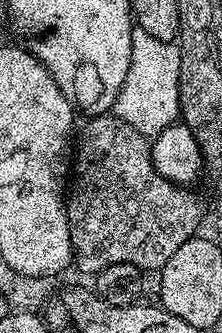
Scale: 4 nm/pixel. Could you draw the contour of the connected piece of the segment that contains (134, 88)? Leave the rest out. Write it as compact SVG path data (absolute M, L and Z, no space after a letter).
M133 27L130 38L130 68L116 99L114 114L130 122L134 130L155 138L166 126L177 123L179 106L179 50L175 43L155 40L146 30Z

